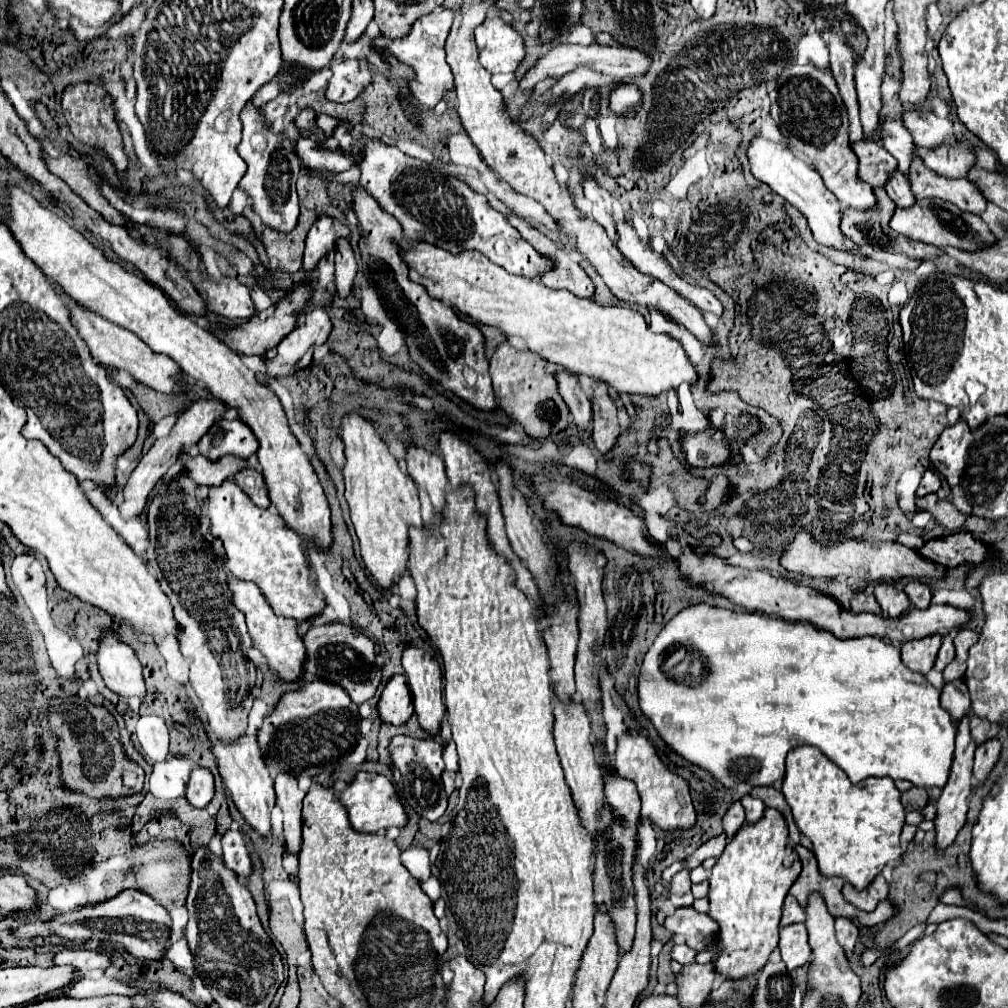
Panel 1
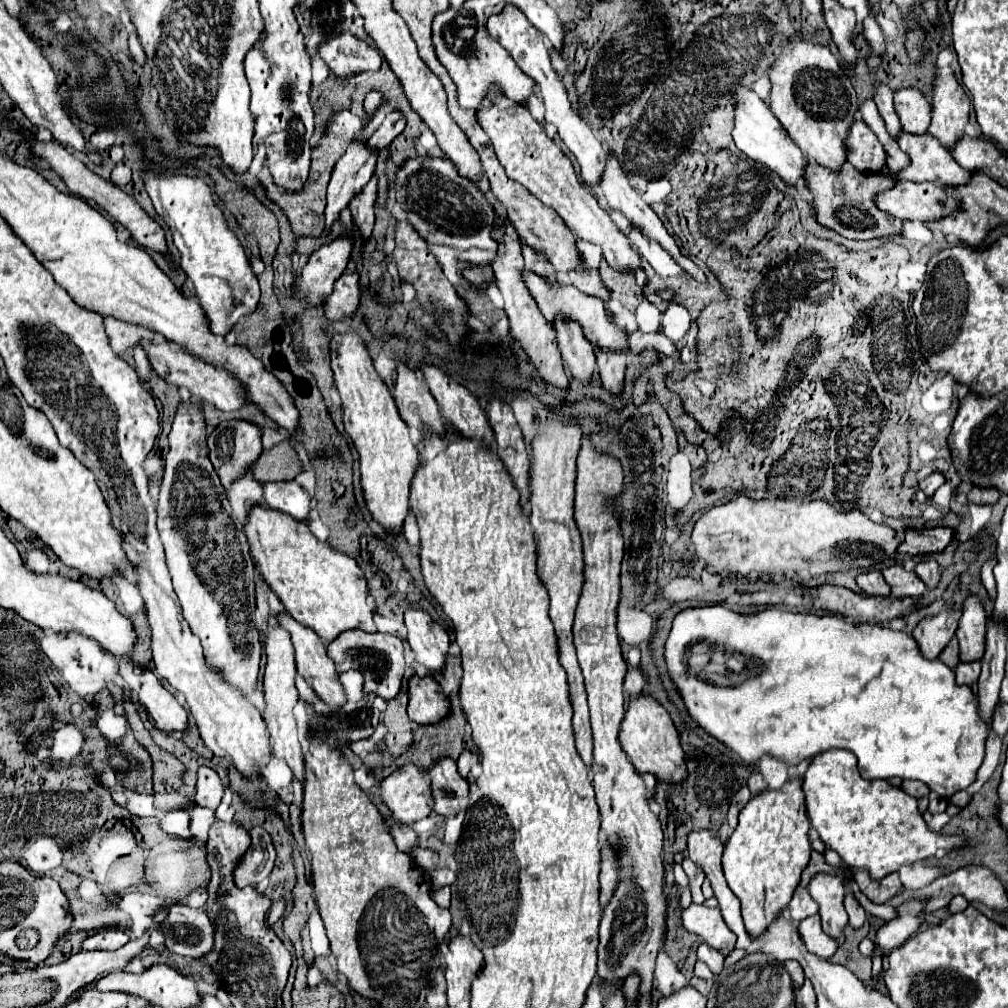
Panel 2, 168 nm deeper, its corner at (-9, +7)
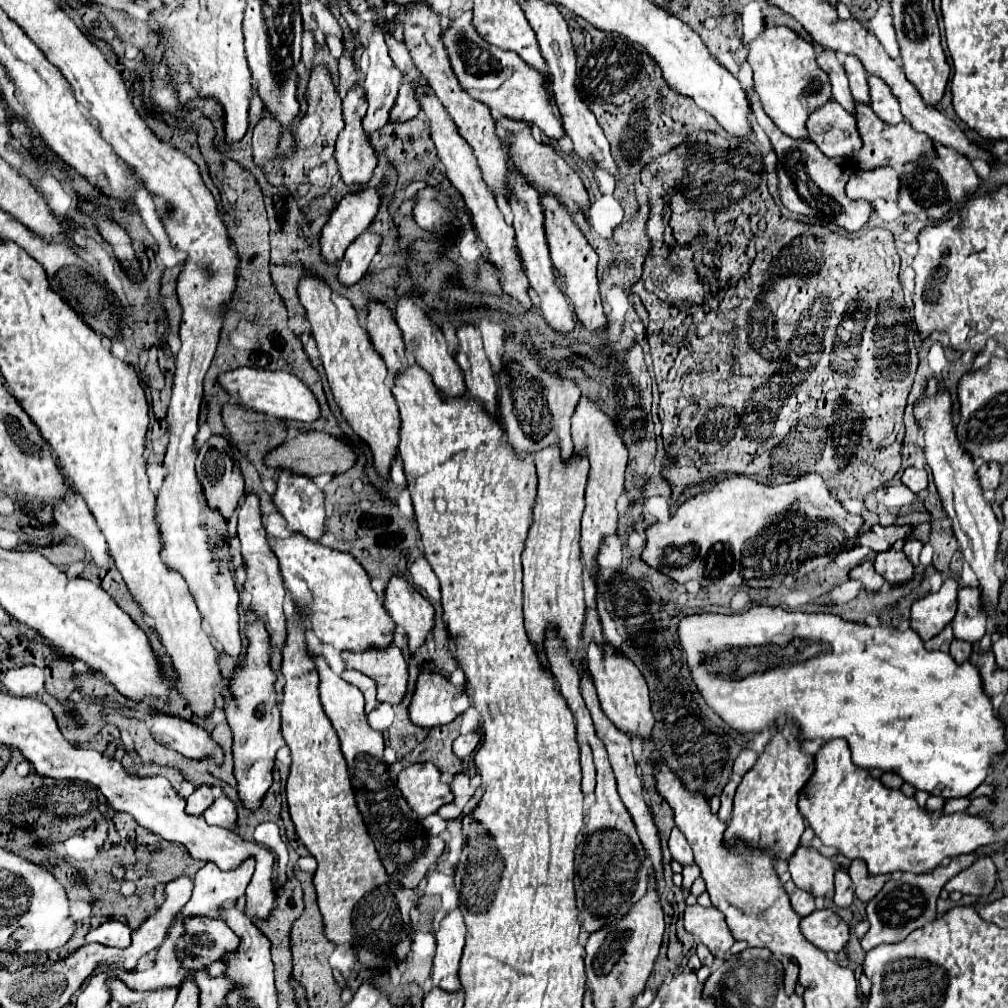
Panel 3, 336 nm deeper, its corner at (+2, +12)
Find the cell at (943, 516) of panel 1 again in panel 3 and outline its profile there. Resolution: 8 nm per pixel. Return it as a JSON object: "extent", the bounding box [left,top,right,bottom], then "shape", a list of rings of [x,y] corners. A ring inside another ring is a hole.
{"extent":[978,462,1000,490],"shape":[[[986,462],[978,468],[982,490],[996,490],[1000,484],[1000,468],[996,462]]]}

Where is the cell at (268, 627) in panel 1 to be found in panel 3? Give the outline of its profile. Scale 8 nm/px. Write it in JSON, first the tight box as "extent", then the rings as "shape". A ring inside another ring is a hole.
{"extent":[312,654,444,888],"shape":[[[312,654],[312,662],[320,678],[318,690],[320,690],[322,708],[340,738],[340,748],[348,762],[352,788],[356,790],[356,802],[370,830],[370,836],[376,844],[380,860],[384,862],[384,868],[394,882],[402,882],[406,888],[416,888],[416,884],[426,876],[426,872],[436,866],[436,858],[442,854],[444,842],[430,840],[430,856],[428,856],[428,842],[424,838],[424,830],[418,824],[416,814],[404,802],[404,798],[396,794],[396,780],[388,776],[388,766],[382,760],[384,738],[380,732],[372,730],[366,722],[362,692],[356,686],[344,682],[338,674],[334,674],[322,656]]]}

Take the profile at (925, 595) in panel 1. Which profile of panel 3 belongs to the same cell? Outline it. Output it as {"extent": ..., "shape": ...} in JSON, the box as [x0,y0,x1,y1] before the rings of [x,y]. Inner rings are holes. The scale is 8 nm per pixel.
{"extent":[904,538,922,566],"shape":[[[908,538],[908,540],[906,540],[906,544],[904,544],[904,554],[906,554],[906,558],[908,558],[914,566],[918,566],[920,550],[922,550],[922,542],[912,540],[912,538]]]}

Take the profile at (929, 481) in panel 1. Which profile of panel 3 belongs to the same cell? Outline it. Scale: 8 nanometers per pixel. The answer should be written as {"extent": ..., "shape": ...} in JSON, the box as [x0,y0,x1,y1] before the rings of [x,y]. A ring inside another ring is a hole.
{"extent":[902,468,928,492],"shape":[[[906,468],[904,474],[902,474],[902,482],[914,492],[922,492],[926,486],[928,486],[928,476],[926,476],[926,470],[918,470],[918,468]]]}

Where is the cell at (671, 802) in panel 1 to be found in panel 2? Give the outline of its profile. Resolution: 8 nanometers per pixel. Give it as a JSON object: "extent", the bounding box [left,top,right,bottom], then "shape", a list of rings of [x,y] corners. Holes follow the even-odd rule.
{"extent":[619,695,685,783],"shape":[[[639,695],[627,703],[619,731],[619,745],[639,773],[653,773],[657,779],[663,779],[667,783],[681,783],[685,779],[683,749],[679,745],[675,725],[669,713],[651,695]]]}

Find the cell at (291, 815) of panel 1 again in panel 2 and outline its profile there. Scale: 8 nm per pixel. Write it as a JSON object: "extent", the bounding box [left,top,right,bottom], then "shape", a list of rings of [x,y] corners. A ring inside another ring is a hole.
{"extent":[263,613,303,781],"shape":[[[275,613],[269,615],[269,623],[267,623],[265,655],[267,655],[267,665],[265,665],[265,703],[267,705],[263,711],[263,719],[265,719],[267,729],[271,733],[273,755],[287,759],[295,777],[299,777],[303,781],[303,753],[301,753],[301,745],[297,739],[297,723],[293,717],[293,707],[299,701],[299,693],[295,687],[295,675],[297,675],[295,649],[291,643],[291,635],[279,625]]]}

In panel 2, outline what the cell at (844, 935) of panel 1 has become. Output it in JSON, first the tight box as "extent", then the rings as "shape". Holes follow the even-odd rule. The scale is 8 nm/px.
{"extent":[845,891,865,927],"shape":[[[849,891],[845,895],[845,909],[847,909],[847,915],[849,915],[849,925],[851,927],[861,927],[863,921],[865,921],[865,909],[859,905],[859,901],[853,897],[853,893]]]}

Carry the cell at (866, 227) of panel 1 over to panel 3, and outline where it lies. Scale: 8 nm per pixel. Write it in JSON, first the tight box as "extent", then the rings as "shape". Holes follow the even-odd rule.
{"extent":[752,102,874,232],"shape":[[[752,102],[752,110],[756,114],[758,124],[764,128],[764,132],[770,136],[776,156],[778,156],[778,178],[780,178],[780,198],[782,204],[796,216],[806,216],[806,218],[816,218],[820,224],[834,224],[846,232],[858,232],[874,212],[870,202],[862,200],[850,200],[844,192],[844,186],[850,178],[850,174],[856,172],[854,164],[850,158],[828,158],[816,150],[814,142],[808,140],[794,140],[788,138],[762,110],[760,102]]]}

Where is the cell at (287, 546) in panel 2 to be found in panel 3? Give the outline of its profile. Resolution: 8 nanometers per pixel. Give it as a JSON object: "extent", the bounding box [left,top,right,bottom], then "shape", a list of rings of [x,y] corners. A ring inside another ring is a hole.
{"extent":[268,534,394,652],"shape":[[[292,534],[290,538],[268,538],[278,558],[284,586],[292,596],[296,610],[304,616],[314,634],[336,650],[362,652],[366,648],[384,648],[392,642],[394,622],[378,602],[366,570],[348,552],[332,550],[320,542]]]}

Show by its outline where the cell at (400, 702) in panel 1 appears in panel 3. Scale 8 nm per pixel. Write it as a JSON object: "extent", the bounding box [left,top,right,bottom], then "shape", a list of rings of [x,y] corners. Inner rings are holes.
{"extent":[410,672,466,728],"shape":[[[422,672],[416,680],[416,690],[410,700],[410,720],[416,726],[432,728],[452,722],[466,710],[466,704],[456,704],[462,686],[450,684],[442,674]]]}

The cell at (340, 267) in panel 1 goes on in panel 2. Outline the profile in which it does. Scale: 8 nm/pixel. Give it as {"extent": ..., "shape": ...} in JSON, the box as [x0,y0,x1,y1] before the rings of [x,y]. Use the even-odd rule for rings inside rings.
{"extent":[349,177,377,239],"shape":[[[373,177],[361,193],[357,193],[351,203],[349,203],[349,211],[353,215],[353,221],[359,229],[359,233],[363,235],[363,239],[369,237],[371,229],[373,229],[373,221],[375,221],[375,215],[373,215],[373,205],[375,205],[375,199],[377,199],[377,177]]]}

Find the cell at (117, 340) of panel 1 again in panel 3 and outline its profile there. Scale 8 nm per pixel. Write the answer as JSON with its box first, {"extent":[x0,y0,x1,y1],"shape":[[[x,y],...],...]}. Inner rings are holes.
{"extent":[218,368,320,422],"shape":[[[236,368],[230,372],[224,372],[218,376],[218,384],[224,388],[224,392],[230,394],[230,398],[238,398],[238,404],[246,410],[264,412],[276,418],[284,420],[300,420],[300,422],[312,422],[320,416],[318,402],[310,388],[298,380],[296,376],[288,372],[272,372],[272,370],[254,370],[254,368]]]}

